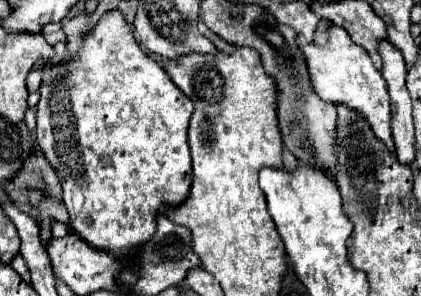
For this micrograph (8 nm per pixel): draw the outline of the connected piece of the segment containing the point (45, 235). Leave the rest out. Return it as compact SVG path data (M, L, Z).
M43 198L41 206L39 206L39 216L41 216L41 240L43 244L47 244L49 236L51 236L51 230L49 230L49 222L55 218L59 222L67 222L67 212L65 212L65 206L63 204L57 204L49 198Z

